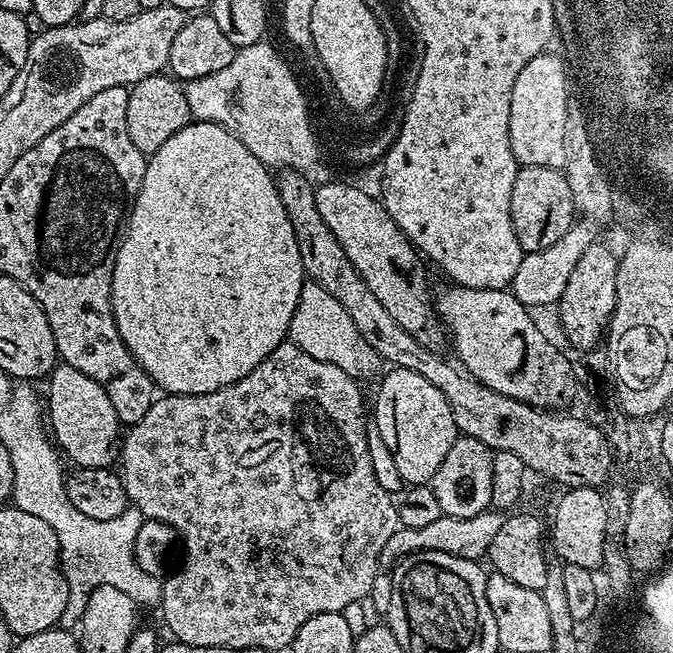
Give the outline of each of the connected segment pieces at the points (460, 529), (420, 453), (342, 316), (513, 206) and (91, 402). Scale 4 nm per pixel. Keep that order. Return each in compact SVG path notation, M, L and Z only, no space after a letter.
M489 510L482 514L474 514L474 518L450 518L440 515L435 522L427 526L417 528L401 528L394 530L390 538L386 538L386 546L382 546L380 563L384 566L395 566L405 556L415 552L441 552L442 554L454 554L458 558L483 561L490 550L490 542L494 542L494 534L502 526L505 513L500 510Z
M392 368L386 372L379 377L376 405L370 408L371 415L372 412L376 415L374 427L382 442L386 442L386 450L390 450L405 485L428 484L438 466L442 466L442 458L446 458L450 446L458 439L450 402L446 402L446 394L442 394L438 386L426 382L426 378L414 370Z
M305 283L288 334L291 343L306 350L310 358L318 358L318 362L330 362L338 366L338 370L346 370L346 374L361 381L370 379L372 375L375 377L381 371L379 354L368 345L366 338L362 338L362 334L358 334L358 326L354 326L350 314L346 314L344 307L317 284Z
M546 166L517 167L514 190L510 190L510 222L514 222L514 234L518 234L518 242L524 247L525 253L545 250L552 246L570 230L577 216L574 194L570 194L570 182L561 169Z
M63 362L48 373L47 384L46 424L55 447L67 459L69 456L77 468L112 468L120 454L122 425L118 414L114 414L110 398L106 398L106 390L94 378Z

